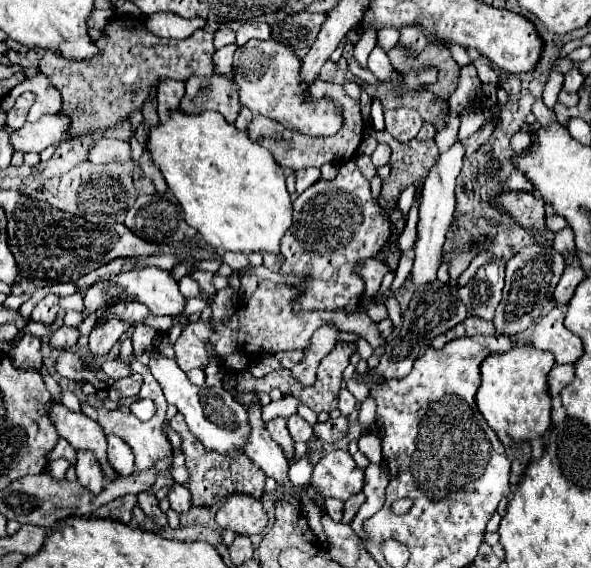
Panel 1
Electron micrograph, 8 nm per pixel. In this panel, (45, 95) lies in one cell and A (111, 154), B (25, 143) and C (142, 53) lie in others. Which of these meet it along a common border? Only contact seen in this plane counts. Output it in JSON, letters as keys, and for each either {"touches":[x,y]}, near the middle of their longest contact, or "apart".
{"A":"apart","B":{"touches":[41,117]},"C":{"touches":[53,86]}}

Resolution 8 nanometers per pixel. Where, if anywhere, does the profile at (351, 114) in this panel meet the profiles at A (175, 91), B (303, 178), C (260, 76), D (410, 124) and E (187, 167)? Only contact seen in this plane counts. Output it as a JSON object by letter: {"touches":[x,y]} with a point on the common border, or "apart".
{"A":"apart","B":{"touches":[308,167]},"C":{"touches":[301,131]},"D":"apart","E":{"touches":[265,148]}}

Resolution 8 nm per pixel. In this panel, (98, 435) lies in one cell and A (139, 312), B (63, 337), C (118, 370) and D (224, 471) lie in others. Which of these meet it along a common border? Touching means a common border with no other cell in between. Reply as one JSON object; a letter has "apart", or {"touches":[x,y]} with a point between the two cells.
{"A":"apart","B":"apart","C":"apart","D":"apart"}

